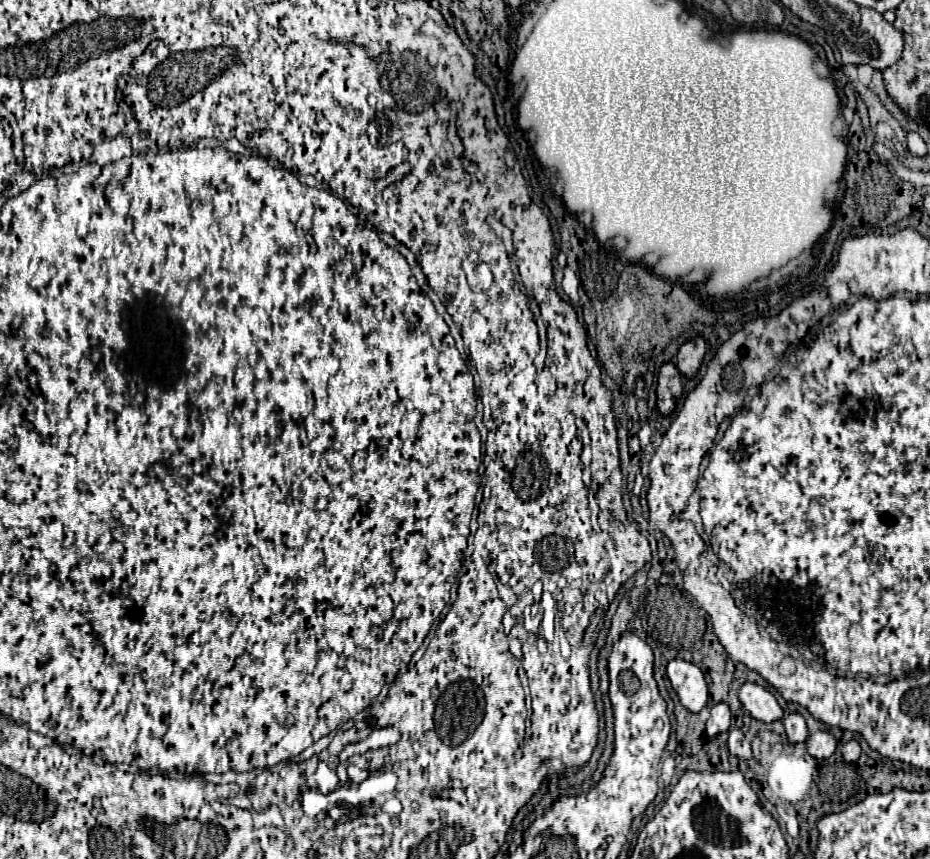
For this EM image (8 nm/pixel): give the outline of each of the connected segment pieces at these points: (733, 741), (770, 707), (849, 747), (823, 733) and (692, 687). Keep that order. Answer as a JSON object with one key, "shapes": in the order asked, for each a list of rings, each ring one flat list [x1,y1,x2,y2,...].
{"shapes":[[[732,728,730,730,730,738,728,738,728,748,730,748,730,754,742,758,742,760,748,760,752,756,750,752,750,742,744,738,742,730,738,728]],[[746,682,740,688,738,698,740,698,742,706,750,712,750,716,760,722,774,722,774,720,780,720,784,714,784,710,778,706,776,698,758,684]],[[850,740,842,746,842,756,846,762,856,762,860,758,860,744,856,740]],[[820,730,820,732,814,732,808,736,806,748,808,748,810,756,814,756,816,760,826,760,836,750,836,738,828,730]],[[670,660,666,666,666,674,684,708,688,708,690,712,700,712,706,706,708,686,698,666,686,660]]]}

